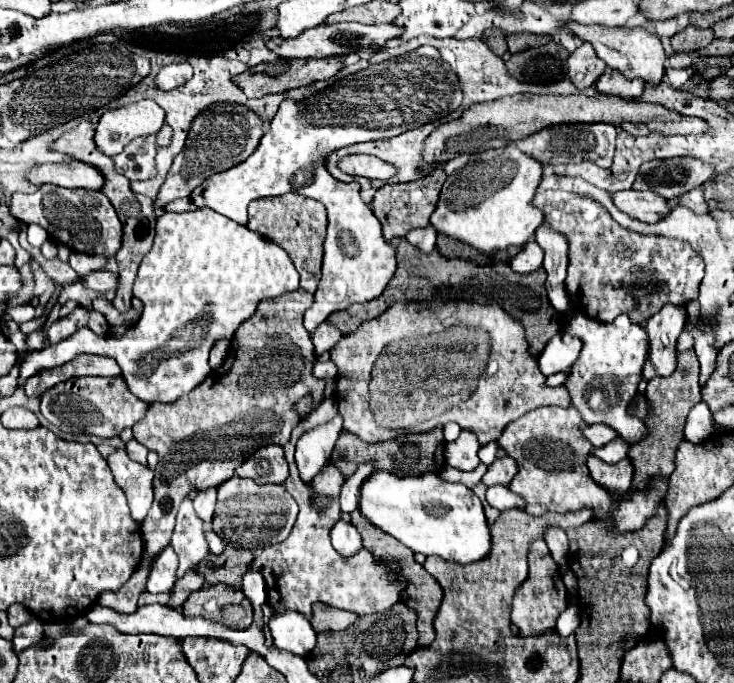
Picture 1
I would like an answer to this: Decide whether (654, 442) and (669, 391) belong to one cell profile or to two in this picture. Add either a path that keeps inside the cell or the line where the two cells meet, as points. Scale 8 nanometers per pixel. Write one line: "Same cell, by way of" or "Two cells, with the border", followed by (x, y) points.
Same cell, by way of (670, 418)

